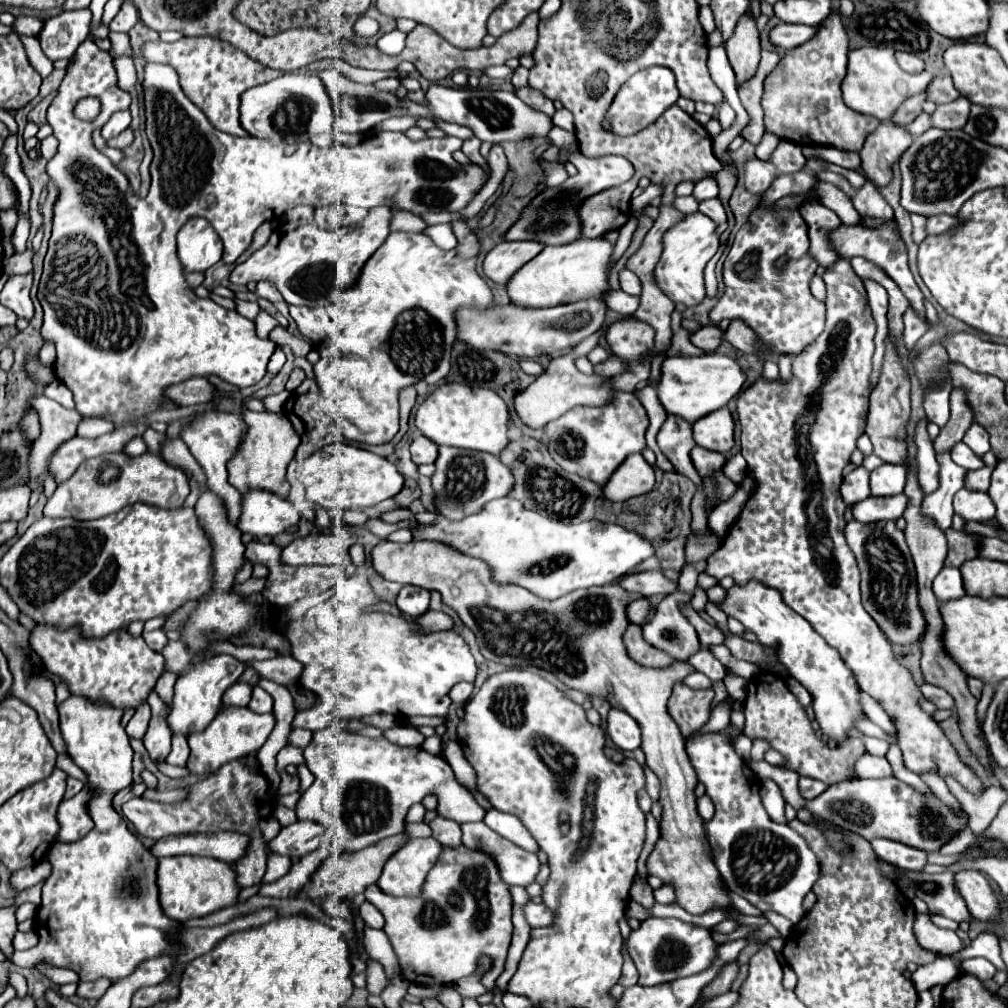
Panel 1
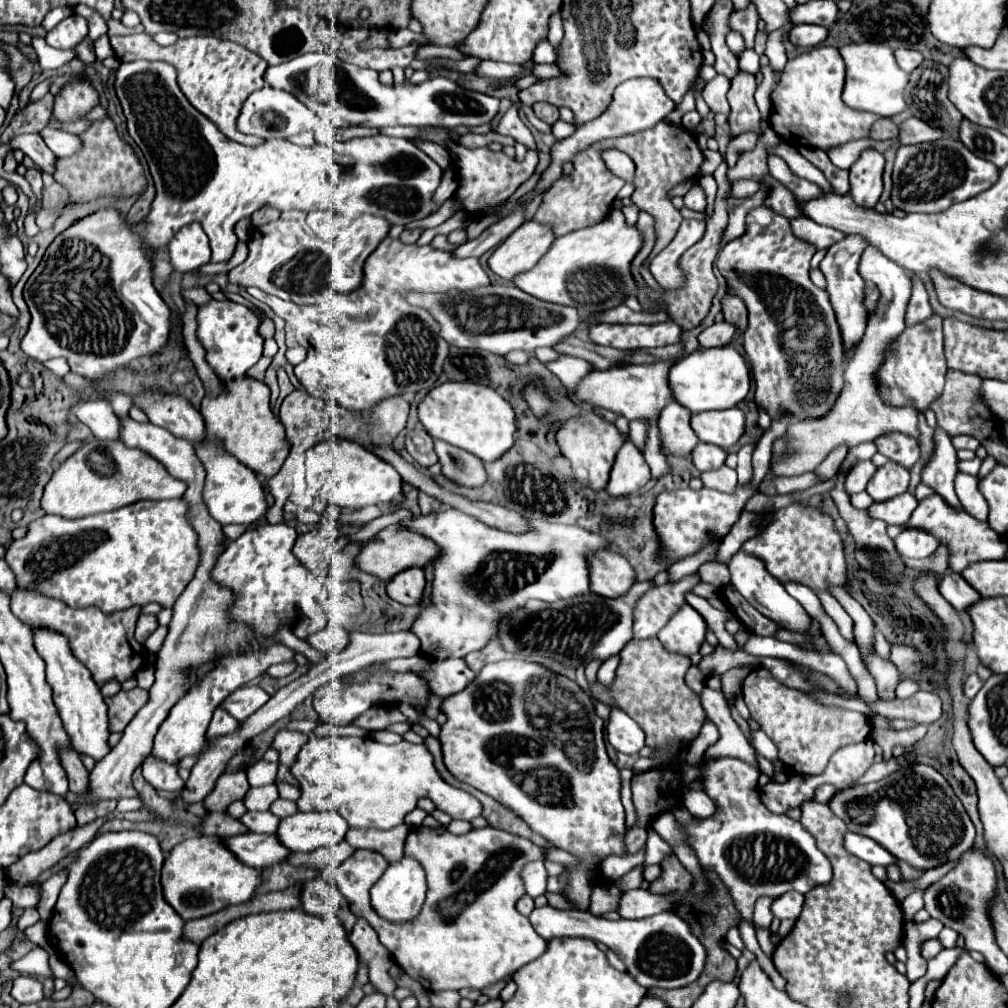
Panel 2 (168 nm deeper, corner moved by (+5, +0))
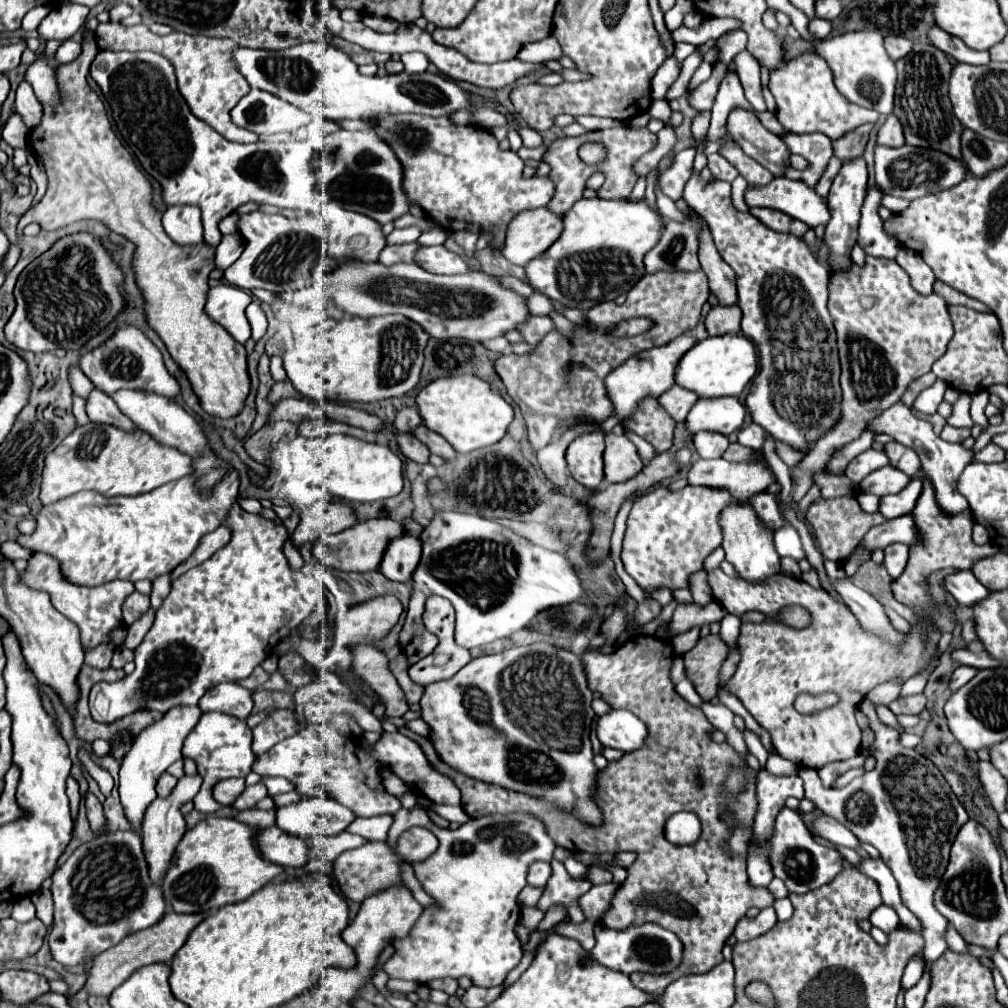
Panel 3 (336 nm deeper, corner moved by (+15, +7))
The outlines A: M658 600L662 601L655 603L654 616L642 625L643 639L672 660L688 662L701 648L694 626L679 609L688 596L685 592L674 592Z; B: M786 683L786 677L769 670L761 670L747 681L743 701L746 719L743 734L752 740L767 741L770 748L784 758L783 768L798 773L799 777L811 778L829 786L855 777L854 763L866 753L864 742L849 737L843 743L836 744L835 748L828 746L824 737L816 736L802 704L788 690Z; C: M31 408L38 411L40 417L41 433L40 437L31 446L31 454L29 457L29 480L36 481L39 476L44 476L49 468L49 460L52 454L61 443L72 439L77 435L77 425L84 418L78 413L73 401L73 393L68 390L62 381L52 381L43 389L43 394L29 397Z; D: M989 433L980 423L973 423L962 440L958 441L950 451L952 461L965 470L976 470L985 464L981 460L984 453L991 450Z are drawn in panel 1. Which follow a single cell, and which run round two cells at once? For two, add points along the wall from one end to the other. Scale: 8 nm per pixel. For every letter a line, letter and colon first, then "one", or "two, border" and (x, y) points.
A: one
B: one
C: two, border (42, 394), (59, 402), (66, 408), (74, 408)
D: two, border (960, 440), (970, 449), (980, 456)

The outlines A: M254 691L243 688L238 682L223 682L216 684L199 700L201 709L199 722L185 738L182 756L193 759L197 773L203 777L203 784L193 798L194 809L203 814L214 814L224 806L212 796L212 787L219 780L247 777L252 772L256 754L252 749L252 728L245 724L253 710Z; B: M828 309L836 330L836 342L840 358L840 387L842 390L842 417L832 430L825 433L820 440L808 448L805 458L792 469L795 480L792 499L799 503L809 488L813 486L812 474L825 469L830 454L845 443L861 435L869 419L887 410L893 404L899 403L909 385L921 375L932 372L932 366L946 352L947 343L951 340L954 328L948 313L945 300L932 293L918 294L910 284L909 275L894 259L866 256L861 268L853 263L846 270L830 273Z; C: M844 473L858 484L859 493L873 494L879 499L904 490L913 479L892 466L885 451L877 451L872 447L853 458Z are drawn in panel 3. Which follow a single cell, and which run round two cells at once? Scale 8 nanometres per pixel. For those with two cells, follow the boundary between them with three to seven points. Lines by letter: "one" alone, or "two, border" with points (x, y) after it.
A: two, border (202, 713), (213, 710), (221, 711), (243, 720)
B: one
C: two, border (889, 463), (871, 471), (858, 485)

